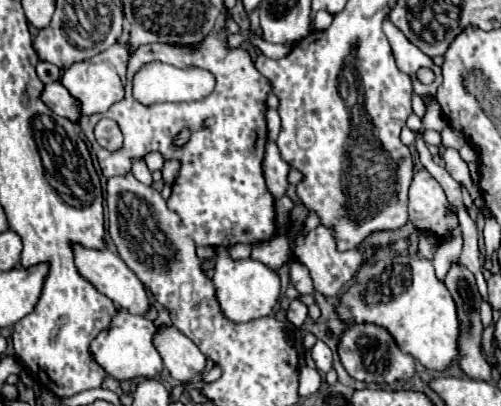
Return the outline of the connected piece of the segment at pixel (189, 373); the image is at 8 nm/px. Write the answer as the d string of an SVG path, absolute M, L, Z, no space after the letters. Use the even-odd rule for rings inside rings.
M176 327L158 329L154 343L164 359L164 367L178 381L188 381L202 373L206 367L206 357L202 351Z

